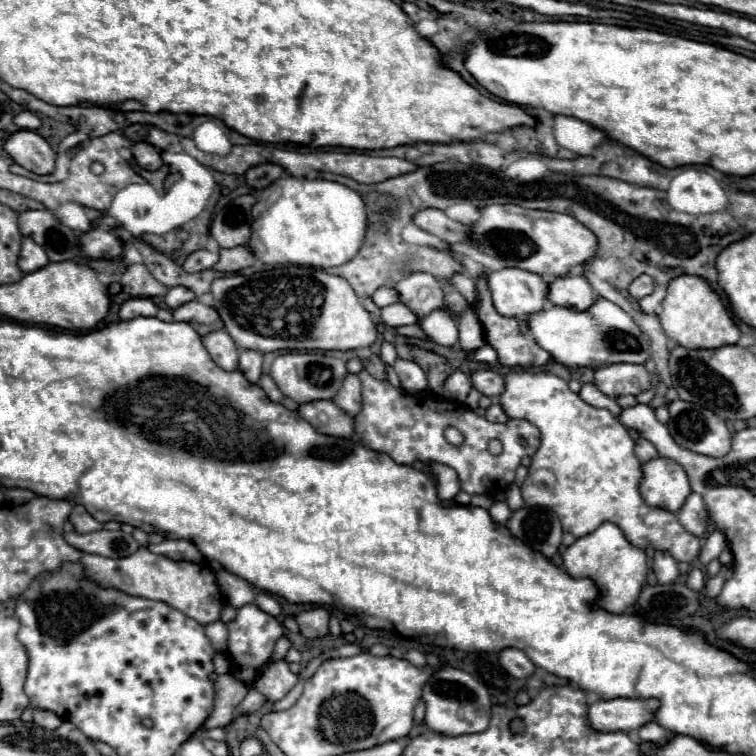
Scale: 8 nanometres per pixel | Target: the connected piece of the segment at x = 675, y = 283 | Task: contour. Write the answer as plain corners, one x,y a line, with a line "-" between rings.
683,274
669,282
667,296
659,310
659,320
665,334
675,344
685,344
685,348
719,348
725,344
737,344
741,336
735,320
721,302
721,296
701,276

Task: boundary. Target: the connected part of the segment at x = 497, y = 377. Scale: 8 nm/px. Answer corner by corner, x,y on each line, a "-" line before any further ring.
485,368
471,372
471,384
475,390
479,390
485,396
499,396
503,388
503,376

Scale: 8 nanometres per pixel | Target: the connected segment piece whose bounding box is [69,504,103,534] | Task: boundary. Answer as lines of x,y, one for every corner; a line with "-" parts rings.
75,504
73,510
71,510
71,516
69,516
69,522
75,526
75,532
77,534
87,534
87,532
93,532
97,528
103,528
101,522
97,522
87,510
85,506
81,504

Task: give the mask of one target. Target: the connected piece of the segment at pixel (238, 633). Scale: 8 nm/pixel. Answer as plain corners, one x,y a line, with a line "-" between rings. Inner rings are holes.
247,604
237,610
237,618
229,622
227,628
229,628
229,658
231,658
233,674
243,682
251,682
265,668
271,656
271,650
275,648
275,642
283,636
283,626
273,616
257,608
255,604
-
271,640
273,640
273,646
271,646

